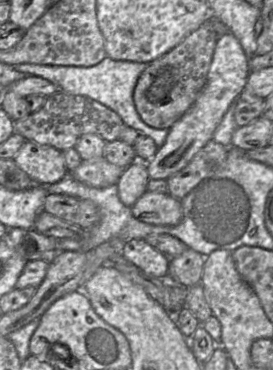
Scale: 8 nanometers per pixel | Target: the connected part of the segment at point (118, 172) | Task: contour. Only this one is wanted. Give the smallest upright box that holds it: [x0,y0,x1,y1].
[69,156,126,188]

